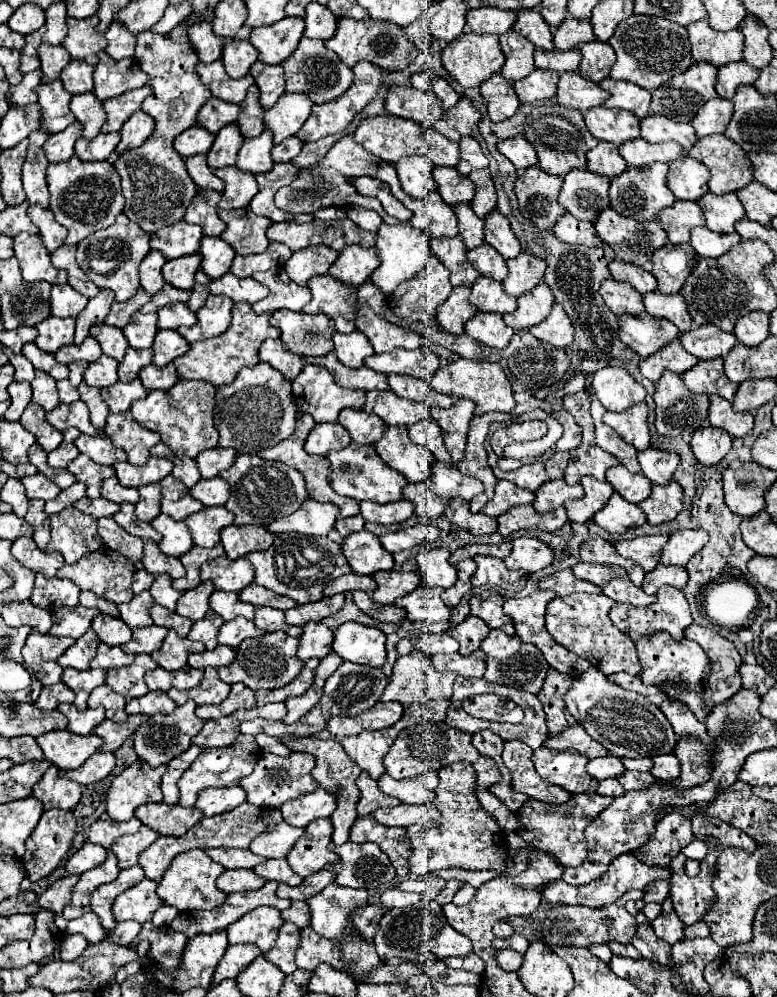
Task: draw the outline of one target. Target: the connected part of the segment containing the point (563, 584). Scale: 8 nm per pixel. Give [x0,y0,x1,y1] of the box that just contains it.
[540,569,602,597]

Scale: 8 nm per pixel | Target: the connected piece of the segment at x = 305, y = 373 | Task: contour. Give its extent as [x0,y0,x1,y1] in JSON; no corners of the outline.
[292,365,364,423]

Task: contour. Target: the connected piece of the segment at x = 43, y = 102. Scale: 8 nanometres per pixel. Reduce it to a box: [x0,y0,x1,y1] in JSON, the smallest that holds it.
[38,81,76,133]

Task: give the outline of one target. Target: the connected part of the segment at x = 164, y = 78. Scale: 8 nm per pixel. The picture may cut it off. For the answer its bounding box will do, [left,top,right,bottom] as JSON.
[114,31,212,235]

